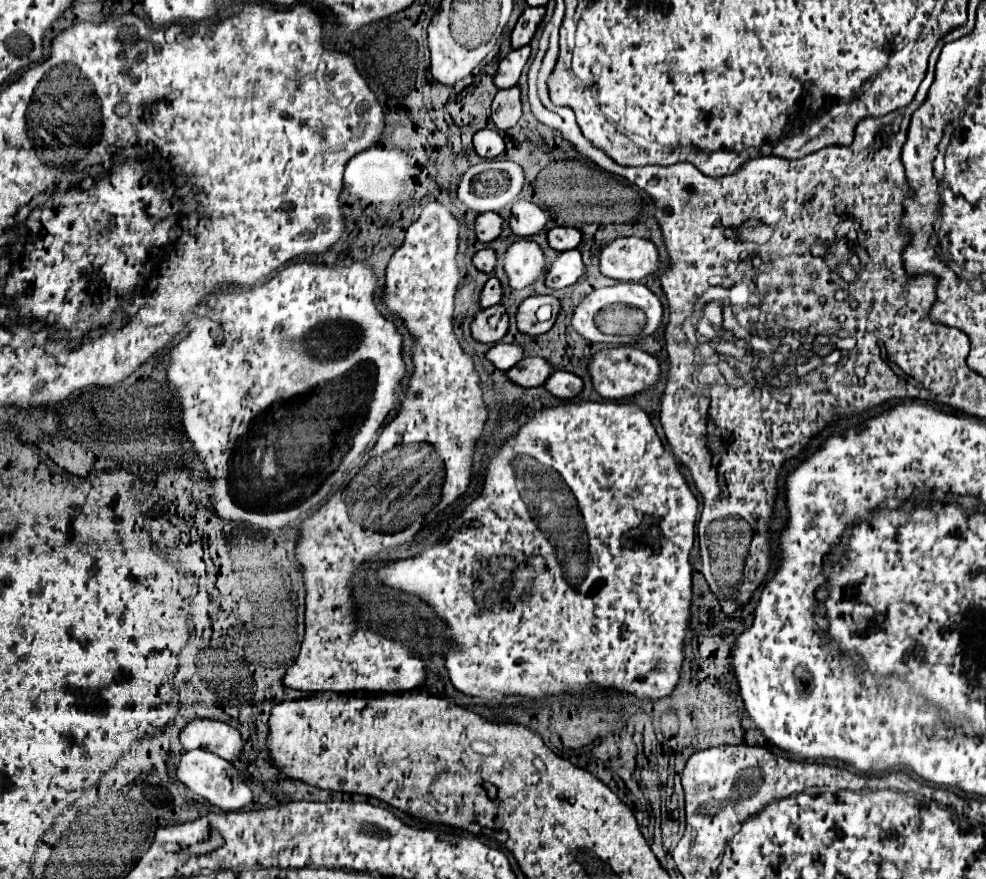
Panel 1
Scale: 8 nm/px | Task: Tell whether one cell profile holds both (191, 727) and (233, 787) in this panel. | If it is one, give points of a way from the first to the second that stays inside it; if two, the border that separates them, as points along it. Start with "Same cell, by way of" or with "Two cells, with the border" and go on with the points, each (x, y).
Two cells, with the border (186, 751), (204, 749), (207, 750), (209, 753), (215, 754), (216, 756), (223, 758), (224, 760), (234, 762)

